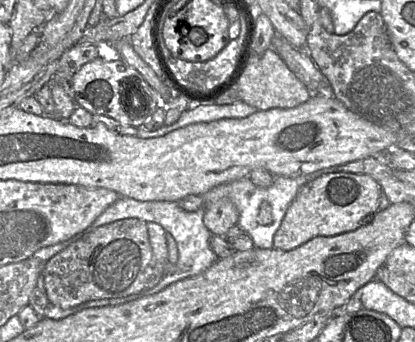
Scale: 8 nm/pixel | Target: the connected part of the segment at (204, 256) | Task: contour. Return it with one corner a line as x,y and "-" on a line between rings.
120,196
113,204
111,204
100,216
96,218
96,220
84,231
74,235
70,239
41,248
37,252
33,254
32,257
39,259
42,263
47,262
54,255
71,245
73,242
76,242
80,238
86,236
88,233
92,232
96,228
113,223
115,221
126,219
126,218
137,218
148,222
155,222
160,224
167,232
169,232
172,237
175,239
178,246
179,257
175,264
170,265
165,275
162,277
160,282
153,288
142,291
138,294
132,294
122,298
107,298
107,299
99,299
99,300
91,300
85,303
82,303
78,306
72,307
70,309
61,309
55,305
50,304
45,311
45,318
52,320
60,320
64,319
76,312
92,307
100,307
100,306
108,306
108,305
119,305
123,303
130,302
132,300
150,296
156,294
163,289
165,289
170,284
182,280
187,277
192,277
198,275
205,270
207,270
213,263
218,260
217,255
213,252
210,247
210,239
212,233
207,229
204,224
204,213
205,208
201,207
196,211
188,212
183,210
177,202
164,202
164,201
138,201
126,196

